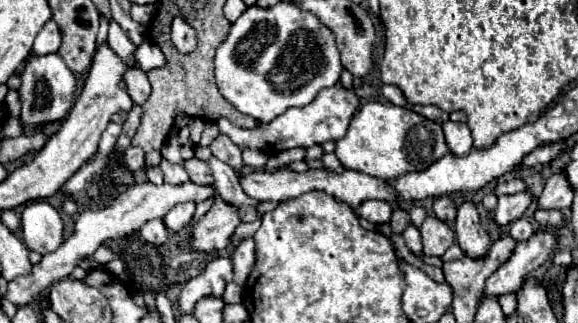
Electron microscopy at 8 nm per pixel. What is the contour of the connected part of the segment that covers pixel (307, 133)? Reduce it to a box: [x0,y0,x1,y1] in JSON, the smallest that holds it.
[217,84,359,154]

